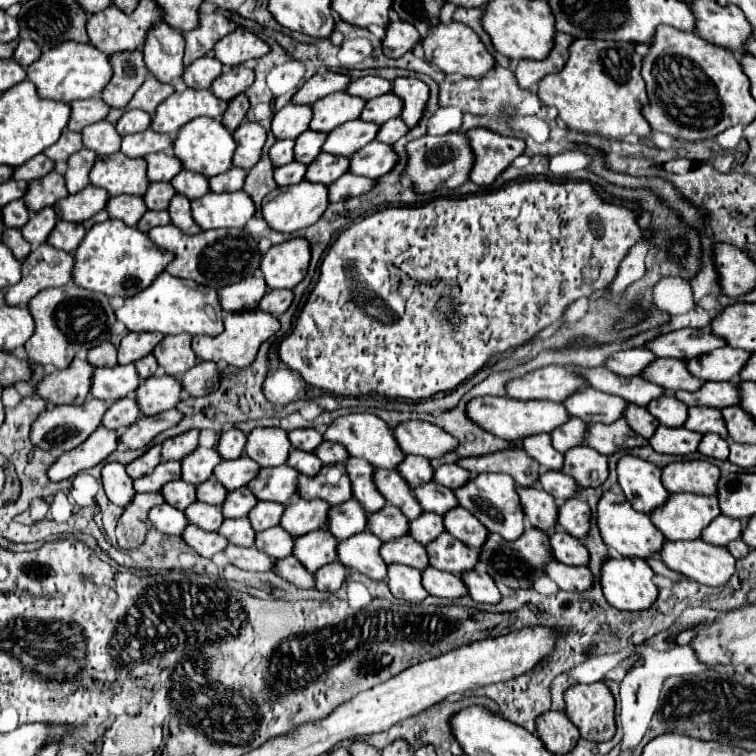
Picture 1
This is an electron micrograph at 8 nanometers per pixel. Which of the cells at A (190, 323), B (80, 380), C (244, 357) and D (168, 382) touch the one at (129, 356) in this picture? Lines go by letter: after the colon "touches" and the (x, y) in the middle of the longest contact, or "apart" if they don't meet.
A: touches (148, 332)
B: apart
C: apart
D: apart

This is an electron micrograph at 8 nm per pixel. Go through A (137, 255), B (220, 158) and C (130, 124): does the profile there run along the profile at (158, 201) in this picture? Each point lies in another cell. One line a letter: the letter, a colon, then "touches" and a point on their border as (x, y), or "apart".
A: apart
B: apart
C: apart

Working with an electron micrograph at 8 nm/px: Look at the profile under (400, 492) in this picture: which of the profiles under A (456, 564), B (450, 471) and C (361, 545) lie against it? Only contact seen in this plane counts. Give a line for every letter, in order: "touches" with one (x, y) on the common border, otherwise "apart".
A: apart
B: apart
C: apart

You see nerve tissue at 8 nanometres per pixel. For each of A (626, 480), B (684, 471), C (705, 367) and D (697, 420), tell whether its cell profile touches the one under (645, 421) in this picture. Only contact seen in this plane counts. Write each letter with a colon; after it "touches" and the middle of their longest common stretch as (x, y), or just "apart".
A: apart
B: apart
C: apart
D: apart

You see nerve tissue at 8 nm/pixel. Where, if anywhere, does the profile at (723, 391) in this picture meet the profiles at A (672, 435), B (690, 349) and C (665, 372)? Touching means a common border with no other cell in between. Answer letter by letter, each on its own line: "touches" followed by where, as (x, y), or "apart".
A: apart
B: apart
C: touches (689, 390)

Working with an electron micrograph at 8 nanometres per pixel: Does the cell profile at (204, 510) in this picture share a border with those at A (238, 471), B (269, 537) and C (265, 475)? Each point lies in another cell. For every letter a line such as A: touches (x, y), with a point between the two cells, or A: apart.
A: apart
B: apart
C: apart

